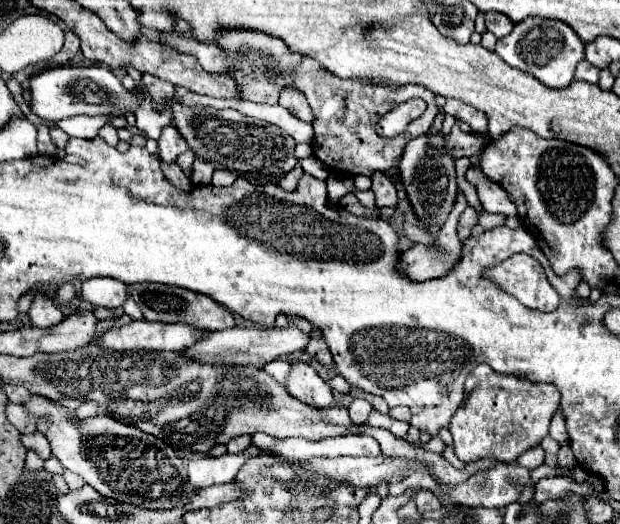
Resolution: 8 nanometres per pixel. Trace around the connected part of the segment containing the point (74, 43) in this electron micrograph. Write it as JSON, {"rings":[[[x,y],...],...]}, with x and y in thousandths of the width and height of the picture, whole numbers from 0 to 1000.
{"rings":[[[97,48],[97,52],[100,52],[103,63],[106,63],[103,90],[100,90],[100,97],[90,105],[87,124],[68,124],[68,132],[74,132],[74,128],[100,128],[100,124],[106,124],[106,120],[126,101],[126,94],[129,94],[129,74],[126,74],[126,67],[116,63],[116,59],[110,59],[110,52],[103,52],[103,48]]]}

